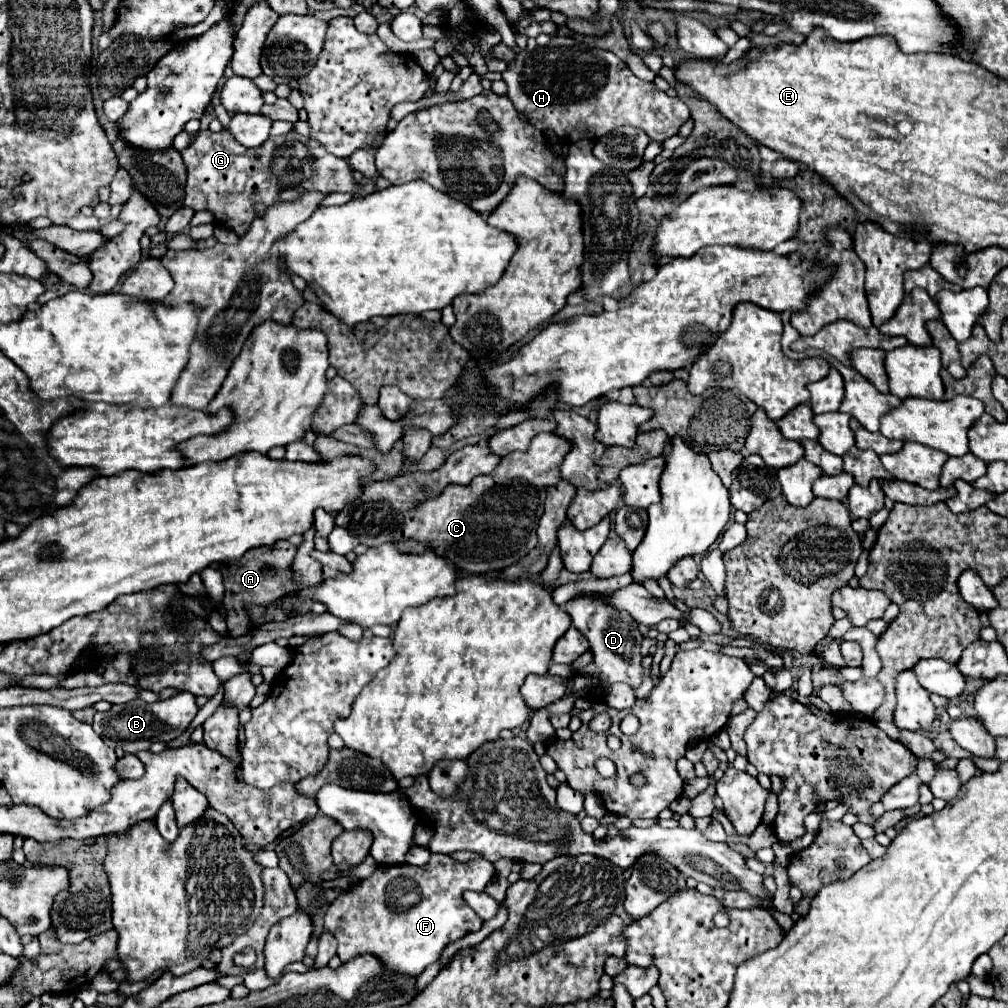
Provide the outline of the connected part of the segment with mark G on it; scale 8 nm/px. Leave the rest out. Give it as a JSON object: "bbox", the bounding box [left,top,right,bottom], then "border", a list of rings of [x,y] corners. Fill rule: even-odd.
{"bbox":[181,130,359,236],"border":[[[203,130],[181,152],[187,166],[187,186],[183,206],[191,210],[207,210],[215,216],[215,224],[231,228],[237,236],[243,236],[253,218],[261,218],[265,210],[277,202],[291,202],[309,190],[323,194],[331,192],[359,192],[359,184],[353,180],[349,164],[333,154],[321,158],[309,154],[311,138],[301,136],[295,130],[283,136],[269,136],[265,144],[257,148],[241,146],[229,130],[211,132]]]}

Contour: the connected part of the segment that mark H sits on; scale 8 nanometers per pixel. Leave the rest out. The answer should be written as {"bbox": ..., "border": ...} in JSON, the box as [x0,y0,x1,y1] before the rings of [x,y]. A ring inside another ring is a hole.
{"bbox":[503,36,689,142],"border":[[[553,36],[545,48],[519,52],[503,72],[503,80],[509,88],[507,96],[511,98],[511,102],[519,112],[527,114],[529,124],[537,126],[537,130],[543,130],[543,132],[553,130],[559,138],[567,142],[577,142],[581,138],[587,138],[587,140],[601,138],[623,124],[637,126],[645,130],[651,140],[663,142],[675,136],[679,126],[689,120],[689,108],[679,98],[669,98],[665,92],[657,90],[651,82],[637,78],[627,68],[627,64],[621,62],[613,52],[579,44],[577,40],[567,36]]]}

